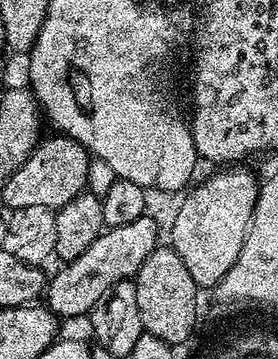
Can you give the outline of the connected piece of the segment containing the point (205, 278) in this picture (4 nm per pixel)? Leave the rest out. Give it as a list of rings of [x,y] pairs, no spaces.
[[[244,166],[225,167],[223,170],[215,171],[218,173],[209,180],[200,185],[197,183],[183,197],[185,200],[181,202],[180,209],[177,210],[176,217],[172,220],[170,247],[178,254],[178,258],[182,258],[186,270],[190,270],[190,278],[194,278],[194,282],[201,289],[215,289],[222,282],[222,278],[226,278],[230,266],[234,266],[234,262],[238,262],[238,254],[242,254],[242,242],[246,238],[248,227],[252,224],[260,184],[254,173],[247,172],[246,169],[240,167]]]

